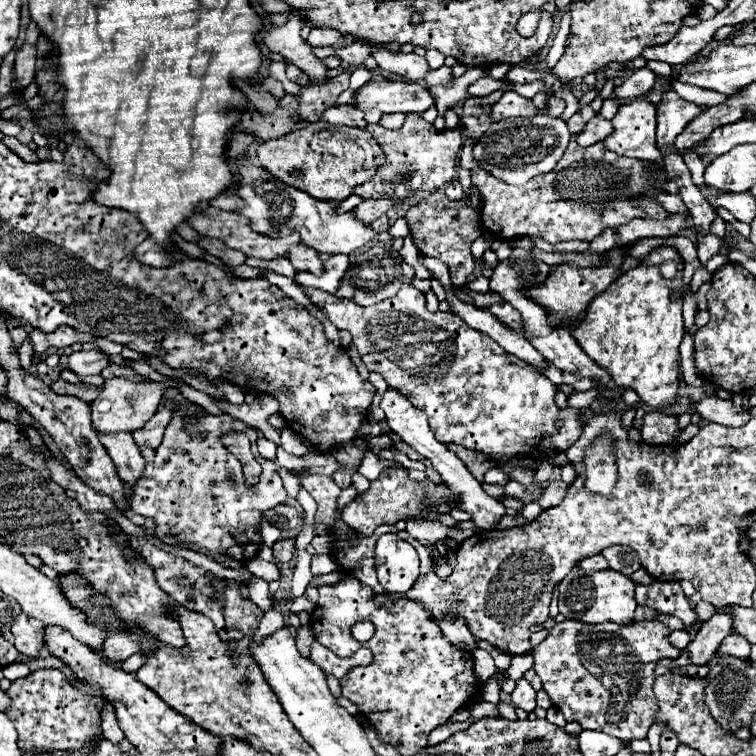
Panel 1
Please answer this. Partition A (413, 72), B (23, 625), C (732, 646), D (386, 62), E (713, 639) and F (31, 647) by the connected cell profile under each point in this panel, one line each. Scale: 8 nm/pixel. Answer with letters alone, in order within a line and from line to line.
A D
B F
C
E

